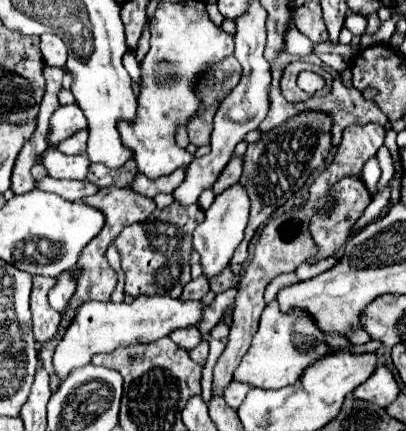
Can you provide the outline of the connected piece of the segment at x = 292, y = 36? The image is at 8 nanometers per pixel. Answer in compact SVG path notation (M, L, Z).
M290 24L290 30L286 32L286 52L294 56L310 56L314 52L314 44L300 34L294 24Z

